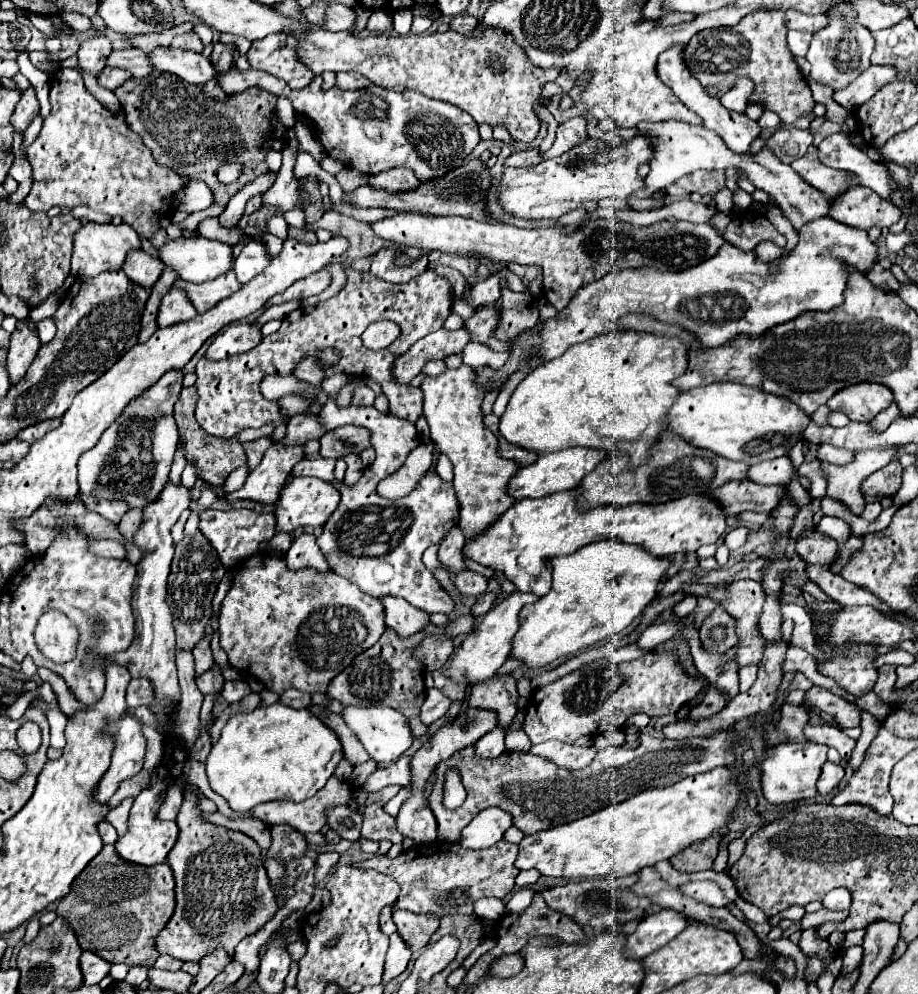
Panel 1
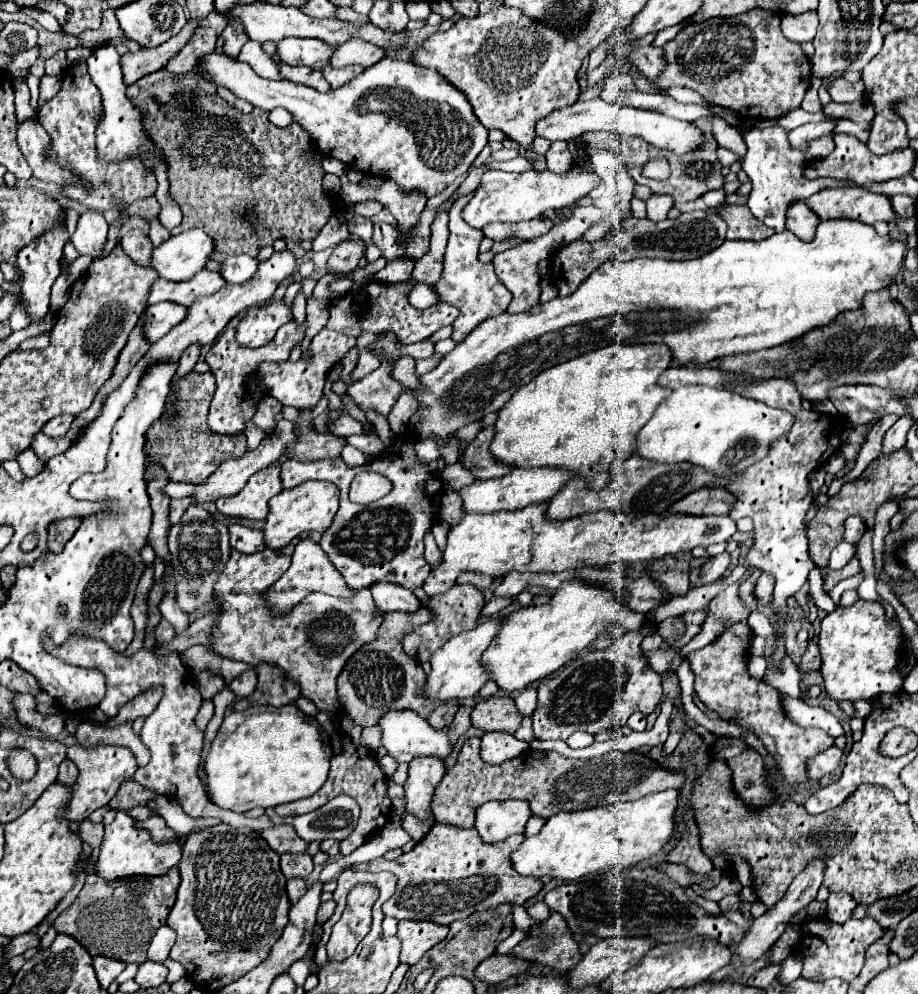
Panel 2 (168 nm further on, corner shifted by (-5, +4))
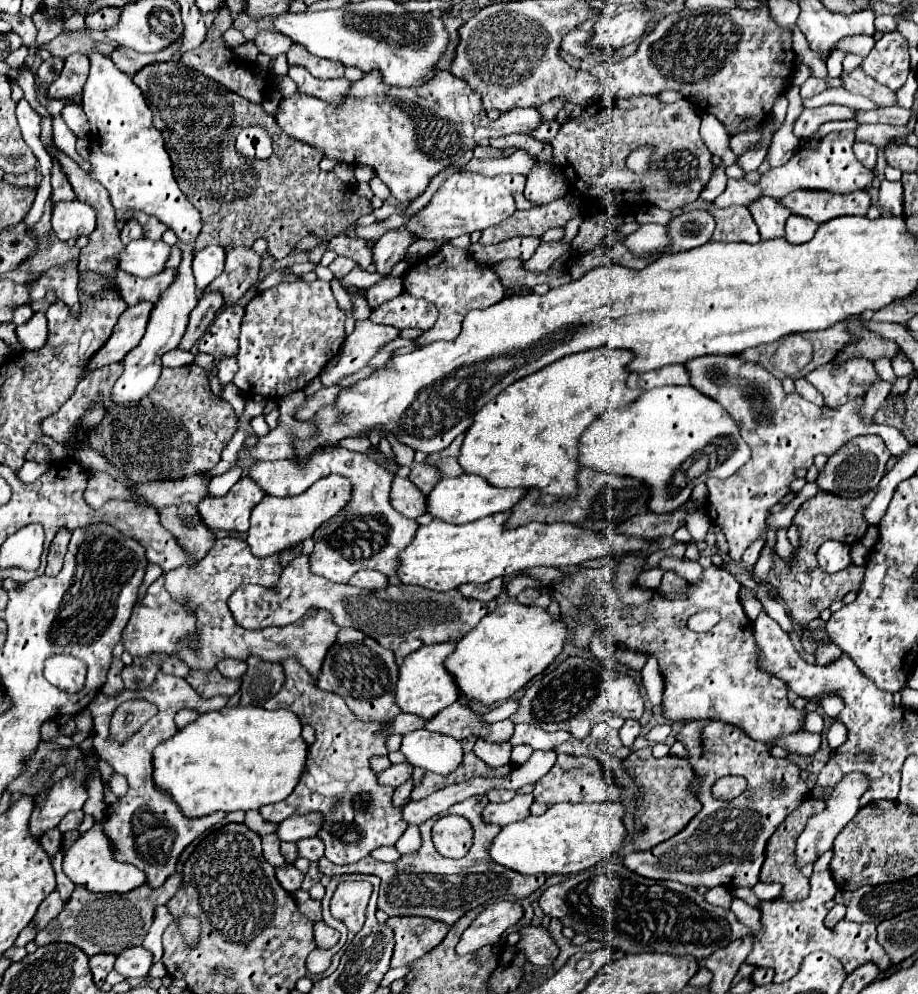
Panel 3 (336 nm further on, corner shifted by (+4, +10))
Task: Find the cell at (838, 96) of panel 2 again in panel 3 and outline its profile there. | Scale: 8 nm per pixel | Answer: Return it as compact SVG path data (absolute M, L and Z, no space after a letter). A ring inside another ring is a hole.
M809 77L803 85L801 85L801 97L803 99L811 99L813 95L819 95L821 91L829 89L827 85L827 79L815 79L815 77Z

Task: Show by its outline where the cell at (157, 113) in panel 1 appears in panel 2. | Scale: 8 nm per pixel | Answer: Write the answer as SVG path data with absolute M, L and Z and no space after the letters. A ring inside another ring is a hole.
M160 69L152 75L146 75L144 79L132 83L128 87L128 97L132 99L132 103L136 103L136 107L140 107L144 111L144 127L148 127L148 133L152 133L152 137L156 139L156 143L160 143L160 147L164 149L166 153L166 161L168 161L168 179L170 179L170 195L172 199L182 207L182 213L184 213L184 219L178 227L182 227L184 231L188 229L194 229L194 227L200 227L204 229L212 241L214 241L214 251L210 255L210 259L226 259L228 255L240 255L240 253L246 253L250 257L256 257L258 251L266 245L272 245L276 239L286 239L288 241L288 249L292 253L296 253L296 257L302 257L302 245L300 241L306 241L306 239L314 239L320 229L328 223L328 219L338 211L336 209L336 197L334 195L328 195L322 187L322 177L324 177L324 171L322 171L322 159L318 159L314 155L314 143L312 139L308 139L308 133L296 125L288 125L288 127L276 127L268 121L268 113L266 111L260 111L260 109L252 109L248 115L240 113L238 109L234 109L232 105L228 105L224 99L220 99L216 95L216 87L210 83L210 81L204 81L202 75L196 75L196 73L186 73L186 75L176 75L176 73L168 73L166 69Z

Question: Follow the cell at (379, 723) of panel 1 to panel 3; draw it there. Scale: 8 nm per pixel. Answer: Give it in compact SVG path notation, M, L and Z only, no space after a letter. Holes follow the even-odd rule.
M415 729L403 735L399 751L415 767L439 775L455 771L463 759L463 749L457 739L441 733L431 733L427 729Z

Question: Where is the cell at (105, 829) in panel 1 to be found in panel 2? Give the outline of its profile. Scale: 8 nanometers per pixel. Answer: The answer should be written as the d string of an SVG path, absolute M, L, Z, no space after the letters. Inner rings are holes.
M82 821L78 829L78 837L88 843L94 851L100 849L100 839L104 837L104 825L102 823L92 823L92 821Z

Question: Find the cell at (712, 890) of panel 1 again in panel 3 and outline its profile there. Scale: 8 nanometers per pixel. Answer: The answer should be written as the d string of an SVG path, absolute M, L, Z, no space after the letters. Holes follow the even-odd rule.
M757 883L753 887L753 893L763 901L771 901L771 899L777 899L781 895L781 885L777 885L777 883Z

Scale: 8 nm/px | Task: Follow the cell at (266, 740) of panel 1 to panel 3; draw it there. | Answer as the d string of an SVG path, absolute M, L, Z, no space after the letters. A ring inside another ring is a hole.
M223 707L221 711L203 713L195 723L183 727L175 737L153 751L155 783L167 789L175 803L189 817L209 815L213 811L249 811L269 803L283 801L299 783L307 769L309 745L301 737L301 721L287 709L267 711L263 707Z

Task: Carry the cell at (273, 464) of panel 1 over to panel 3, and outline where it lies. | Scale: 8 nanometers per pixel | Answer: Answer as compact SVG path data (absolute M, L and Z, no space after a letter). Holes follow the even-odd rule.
M241 477L227 495L207 497L197 505L205 525L225 531L247 531L251 509L263 499L263 491L251 477Z

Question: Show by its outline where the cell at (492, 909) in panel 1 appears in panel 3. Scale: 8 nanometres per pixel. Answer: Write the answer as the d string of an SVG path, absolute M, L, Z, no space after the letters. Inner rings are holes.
M527 925L519 929L521 941L515 945L537 967L547 967L555 961L559 949L543 925Z

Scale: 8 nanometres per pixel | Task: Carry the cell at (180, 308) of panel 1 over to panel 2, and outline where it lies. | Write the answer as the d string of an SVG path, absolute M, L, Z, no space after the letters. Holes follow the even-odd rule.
M158 303L158 305L150 305L146 309L146 321L142 325L144 329L144 337L146 341L152 345L156 343L160 337L164 337L172 327L176 327L176 323L180 323L180 319L184 319L184 315L188 313L186 307L176 307L176 303Z

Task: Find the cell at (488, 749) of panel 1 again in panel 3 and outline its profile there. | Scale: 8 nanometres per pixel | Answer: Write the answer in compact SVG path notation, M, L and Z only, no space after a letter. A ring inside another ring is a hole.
M477 739L477 741L475 741L475 747L473 747L473 753L475 753L481 761L485 761L487 765L491 765L491 767L505 765L505 763L511 761L511 743L509 743L509 741L491 743L491 741Z

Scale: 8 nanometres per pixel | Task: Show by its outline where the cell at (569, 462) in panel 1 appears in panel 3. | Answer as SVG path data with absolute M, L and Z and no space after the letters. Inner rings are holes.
M465 473L459 477L441 479L435 485L435 489L427 495L427 511L433 517L449 521L449 523L469 523L493 513L509 511L511 505L515 505L515 501L523 497L523 493L527 493L527 489L499 489L495 485L487 485L487 481L483 481L483 477L479 475Z

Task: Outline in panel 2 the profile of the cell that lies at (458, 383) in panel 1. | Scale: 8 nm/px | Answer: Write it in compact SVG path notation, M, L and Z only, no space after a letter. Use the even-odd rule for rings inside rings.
M400 357L392 365L392 379L402 383L404 387L418 387L418 377L416 371L412 369L412 357Z

